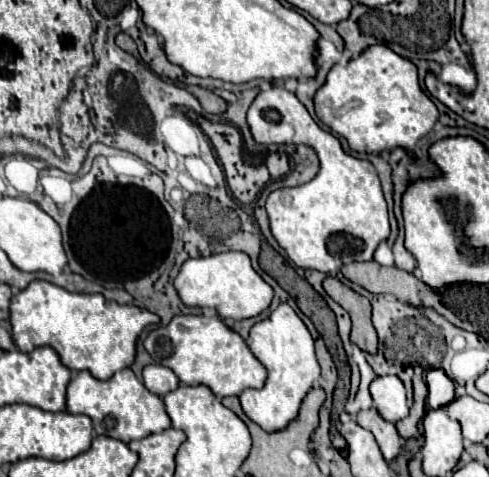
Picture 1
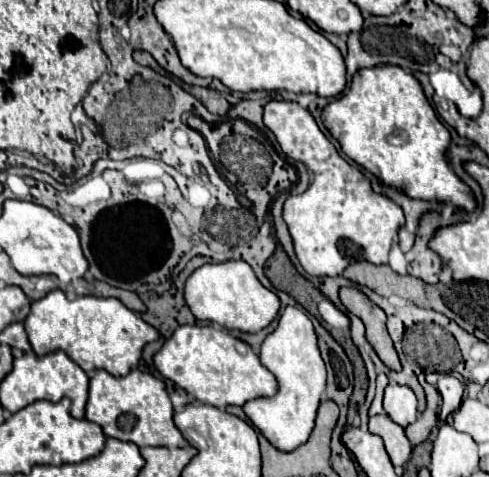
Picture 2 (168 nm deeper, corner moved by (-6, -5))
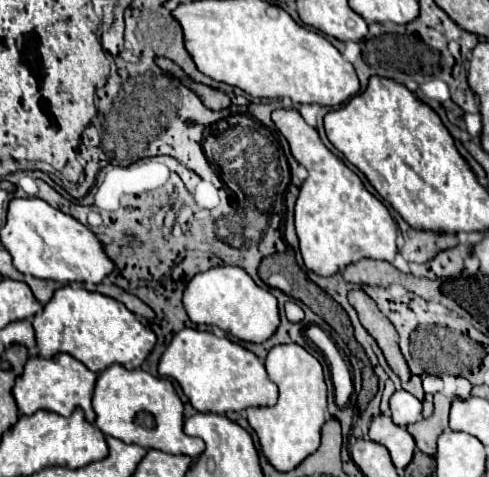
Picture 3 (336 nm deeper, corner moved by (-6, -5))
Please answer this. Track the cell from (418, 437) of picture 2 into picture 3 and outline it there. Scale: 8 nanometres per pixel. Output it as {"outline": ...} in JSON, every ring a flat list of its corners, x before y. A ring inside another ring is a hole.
{"outline":[[436,393,434,395,434,413,428,419,422,419,422,421,406,427,406,431,414,437,416,447,422,453,428,453,428,455,436,453,436,439,448,427,450,403,452,403,450,397,444,397,444,395]]}

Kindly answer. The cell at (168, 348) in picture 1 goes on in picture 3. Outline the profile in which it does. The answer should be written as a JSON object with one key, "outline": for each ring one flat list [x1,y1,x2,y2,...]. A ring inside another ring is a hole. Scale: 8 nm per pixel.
{"outline":[[198,329,178,331,160,357,158,373,160,373,160,377,176,379,196,411,212,411,212,413,244,411,246,407,274,405,278,399,278,385,274,381,270,381,270,377,264,369,264,363,252,351,244,349,242,345,238,345,226,337,216,337,210,331,198,331]]}

